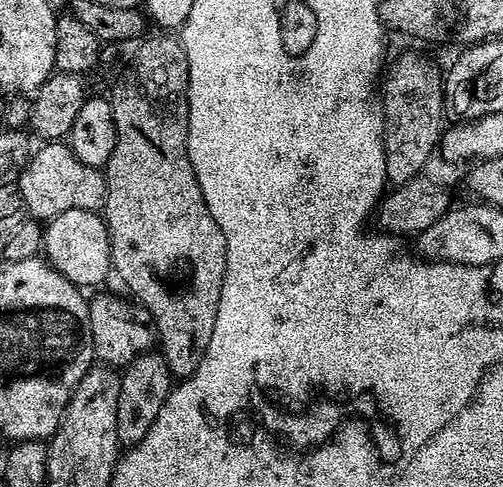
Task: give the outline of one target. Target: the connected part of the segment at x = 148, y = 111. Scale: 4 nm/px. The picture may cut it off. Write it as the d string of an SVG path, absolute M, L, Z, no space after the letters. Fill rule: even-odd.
M163 36L167 38L144 37L138 43L135 55L131 63L123 70L123 75L115 82L115 87L109 93L109 101L113 108L113 120L117 128L117 144L113 148L113 156L109 156L105 173L107 176L107 195L101 211L103 221L107 223L109 240L111 241L111 268L114 277L119 277L133 293L136 294L138 305L143 306L151 314L155 321L157 342L161 347L161 353L169 372L179 380L185 379L197 370L197 364L201 364L201 356L205 356L205 348L209 348L209 339L213 337L213 324L217 324L217 304L221 300L221 284L223 273L227 267L227 241L217 228L217 220L207 210L205 196L197 184L197 176L193 172L193 164L189 164L189 152L187 151L187 89L189 88L189 64L185 56L185 48L182 41L175 36Z

